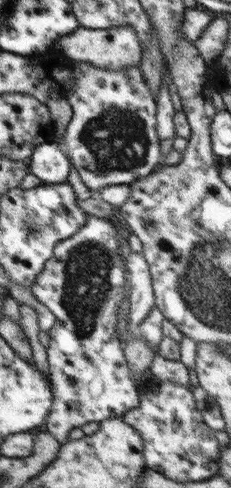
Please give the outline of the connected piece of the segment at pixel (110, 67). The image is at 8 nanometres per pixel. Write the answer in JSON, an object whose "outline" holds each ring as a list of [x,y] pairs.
{"outline":[[[115,26],[109,29],[92,29],[81,27],[73,30],[71,34],[57,38],[52,50],[65,54],[66,57],[78,62],[87,62],[97,68],[103,68],[108,72],[123,70],[129,66],[140,66],[143,58],[142,46],[133,28],[129,26]]]}

